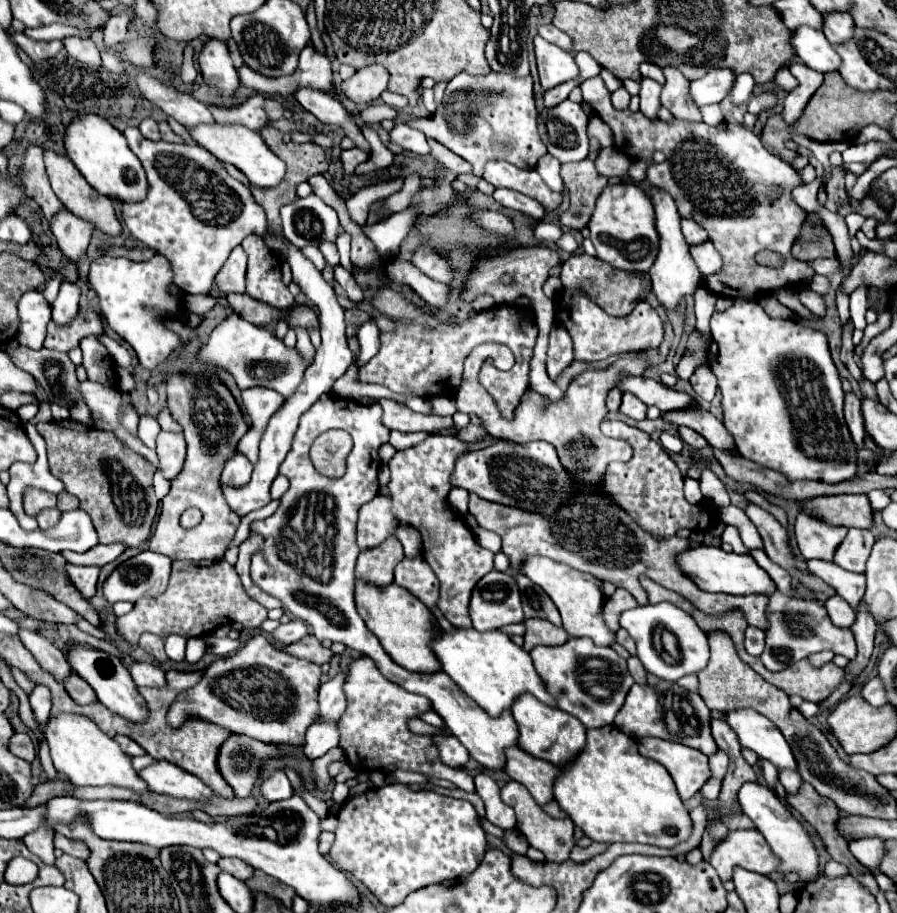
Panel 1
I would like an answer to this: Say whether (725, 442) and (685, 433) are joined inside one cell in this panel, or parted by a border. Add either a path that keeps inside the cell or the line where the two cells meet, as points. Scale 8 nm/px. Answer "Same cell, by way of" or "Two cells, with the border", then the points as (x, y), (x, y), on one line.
Two cells, with the border (678, 426), (687, 426), (695, 430), (706, 438), (709, 445)

